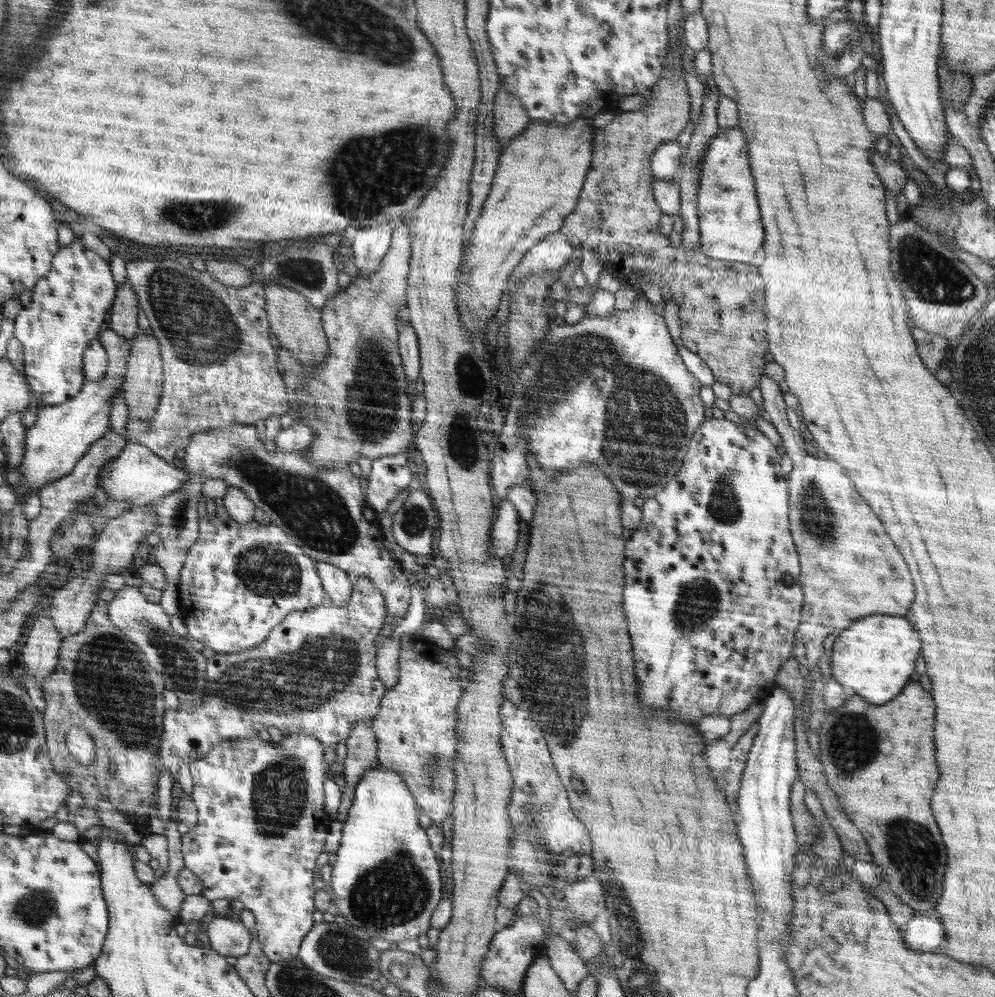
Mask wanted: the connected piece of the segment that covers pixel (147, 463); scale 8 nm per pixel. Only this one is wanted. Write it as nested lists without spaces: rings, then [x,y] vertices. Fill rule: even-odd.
[[[128,443],[118,455],[102,466],[99,473],[99,488],[107,494],[105,498],[116,502],[129,502],[132,508],[161,501],[185,484],[187,474],[182,467],[160,458],[143,444]]]

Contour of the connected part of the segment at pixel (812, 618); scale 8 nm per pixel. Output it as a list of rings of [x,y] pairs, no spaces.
[[[763,372],[758,383],[762,393],[760,409],[763,410],[776,427],[785,446],[787,454],[793,462],[792,470],[786,475],[788,496],[790,496],[789,527],[794,544],[798,546],[800,566],[800,586],[803,592],[803,607],[801,608],[800,625],[795,634],[793,653],[797,661],[809,671],[817,666],[818,658],[823,654],[823,642],[829,634],[840,636],[843,630],[852,625],[852,620],[860,620],[870,614],[898,614],[906,616],[912,600],[914,600],[914,586],[910,578],[910,570],[898,550],[894,548],[892,540],[884,532],[884,526],[868,508],[868,504],[856,492],[852,480],[848,478],[846,470],[834,462],[810,455],[806,451],[806,443],[800,436],[799,429],[794,429],[786,418],[786,404],[783,401],[783,392],[778,382]]]

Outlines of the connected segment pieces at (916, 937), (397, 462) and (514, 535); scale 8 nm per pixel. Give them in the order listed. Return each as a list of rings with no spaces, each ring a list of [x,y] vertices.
[[[922,912],[912,915],[904,930],[904,942],[910,950],[932,952],[944,944],[944,928],[936,916],[926,916]]]
[[[404,453],[373,459],[370,475],[367,477],[367,499],[368,504],[377,512],[378,516],[386,512],[388,504],[396,498],[396,495],[399,492],[402,492],[405,489],[410,489],[416,485],[415,475],[408,467],[407,458],[409,455],[411,454]]]
[[[506,498],[500,503],[497,510],[499,517],[493,524],[493,548],[494,558],[504,558],[513,554],[519,539],[519,512]]]

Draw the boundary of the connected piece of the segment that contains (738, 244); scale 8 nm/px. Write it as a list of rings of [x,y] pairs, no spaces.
[[[738,124],[720,127],[716,137],[708,143],[701,160],[696,214],[701,234],[699,249],[710,258],[737,263],[751,262],[763,246],[765,228],[746,152],[746,138]]]

